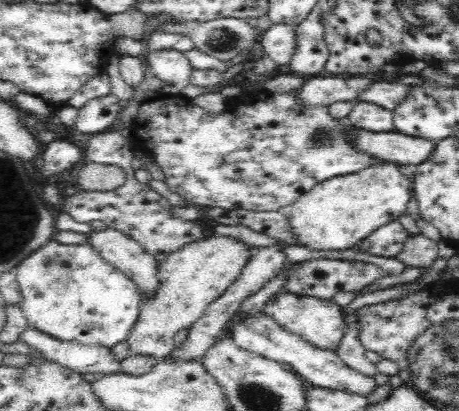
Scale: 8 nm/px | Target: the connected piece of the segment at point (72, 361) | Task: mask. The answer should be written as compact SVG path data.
M29 324L21 332L18 340L27 344L29 348L38 350L47 360L80 375L91 372L99 377L122 372L120 362L114 359L111 349L106 346L57 340Z

